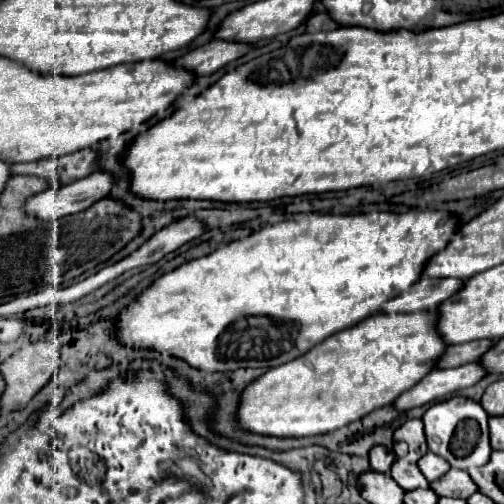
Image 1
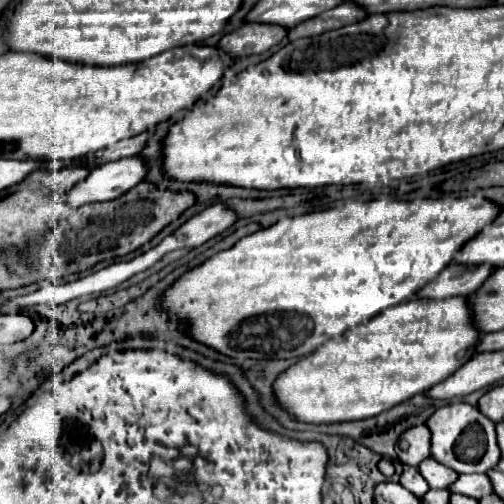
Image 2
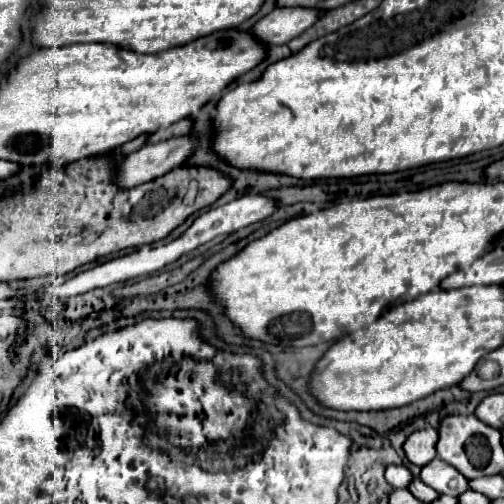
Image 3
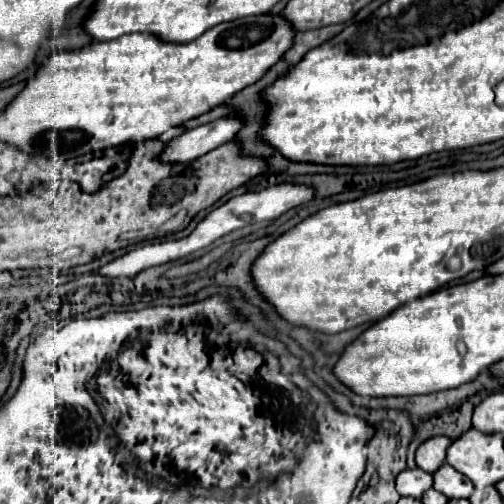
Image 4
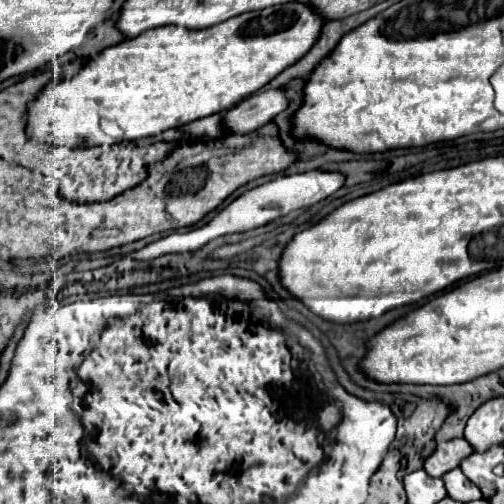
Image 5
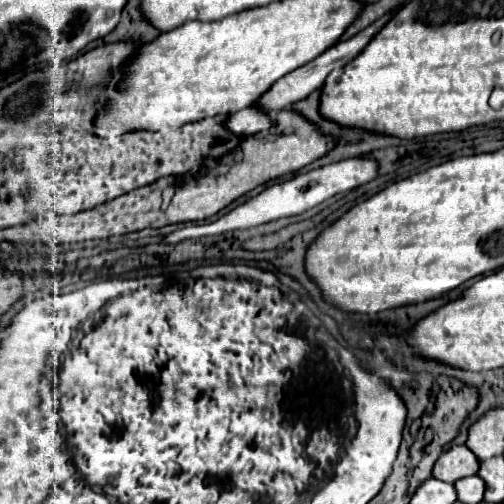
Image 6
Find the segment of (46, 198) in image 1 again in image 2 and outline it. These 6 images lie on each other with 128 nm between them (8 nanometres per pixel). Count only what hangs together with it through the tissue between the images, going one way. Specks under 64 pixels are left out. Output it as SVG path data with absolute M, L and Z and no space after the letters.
M128 156L116 162L106 162L94 168L84 182L76 184L66 194L66 202L76 208L86 202L114 200L126 194L130 188L138 186L146 174L148 164L142 156Z

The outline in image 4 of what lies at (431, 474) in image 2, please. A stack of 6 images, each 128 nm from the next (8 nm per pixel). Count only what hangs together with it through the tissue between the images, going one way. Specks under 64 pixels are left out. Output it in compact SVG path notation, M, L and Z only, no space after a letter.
M442 464L440 472L436 472L432 478L434 478L434 490L442 492L448 498L468 498L474 490L472 482L458 470L454 470L450 464Z

